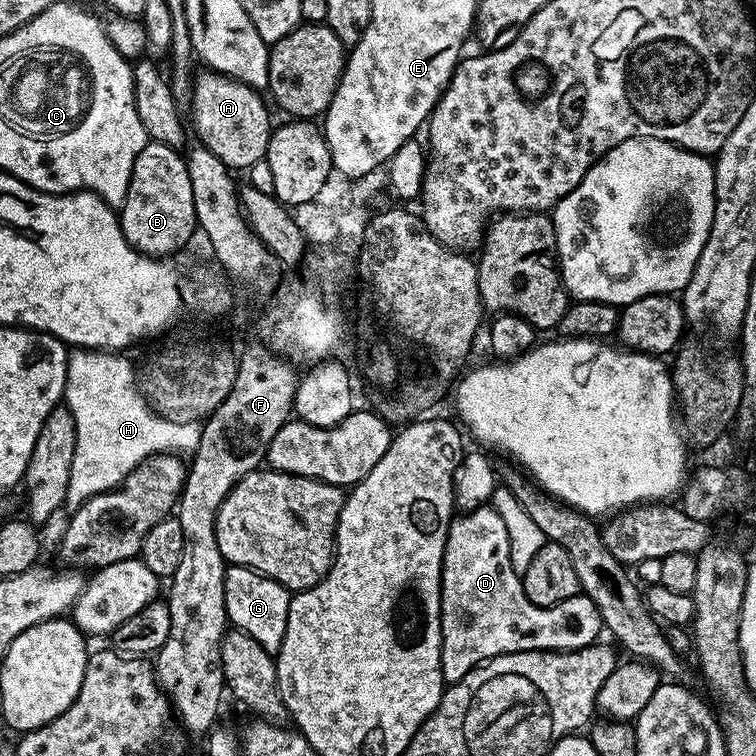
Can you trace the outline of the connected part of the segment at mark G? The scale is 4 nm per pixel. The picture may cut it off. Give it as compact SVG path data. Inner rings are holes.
M240 564L225 567L224 605L228 623L232 628L241 628L246 634L250 634L250 638L254 638L254 642L259 642L267 652L275 654L282 646L291 601L289 589L269 576L255 572L253 568L244 568Z

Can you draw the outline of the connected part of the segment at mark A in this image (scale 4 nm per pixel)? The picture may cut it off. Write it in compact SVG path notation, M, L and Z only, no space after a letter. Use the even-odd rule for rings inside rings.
M200 70L195 73L190 117L192 117L194 128L199 136L197 139L229 169L241 168L241 170L247 170L252 167L254 162L267 157L272 122L268 118L268 108L264 105L264 100L260 96L263 95L257 89L229 76L222 76L219 72Z

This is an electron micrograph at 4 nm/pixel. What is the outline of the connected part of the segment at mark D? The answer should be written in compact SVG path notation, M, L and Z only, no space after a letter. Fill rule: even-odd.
M491 506L475 508L469 512L460 512L448 527L448 537L446 538L446 550L442 558L442 610L440 611L440 621L442 622L442 646L440 647L440 669L448 684L453 684L461 680L466 673L473 668L480 667L486 660L493 660L496 656L503 656L505 652L572 652L575 648L586 648L590 644L597 643L599 632L602 632L598 606L590 597L583 594L574 598L566 598L566 602L558 602L549 608L534 606L530 598L526 598L524 593L524 581L522 576L515 572L511 565L511 559L506 555L506 546L510 542L507 534L506 524L502 520L502 515L498 514Z

